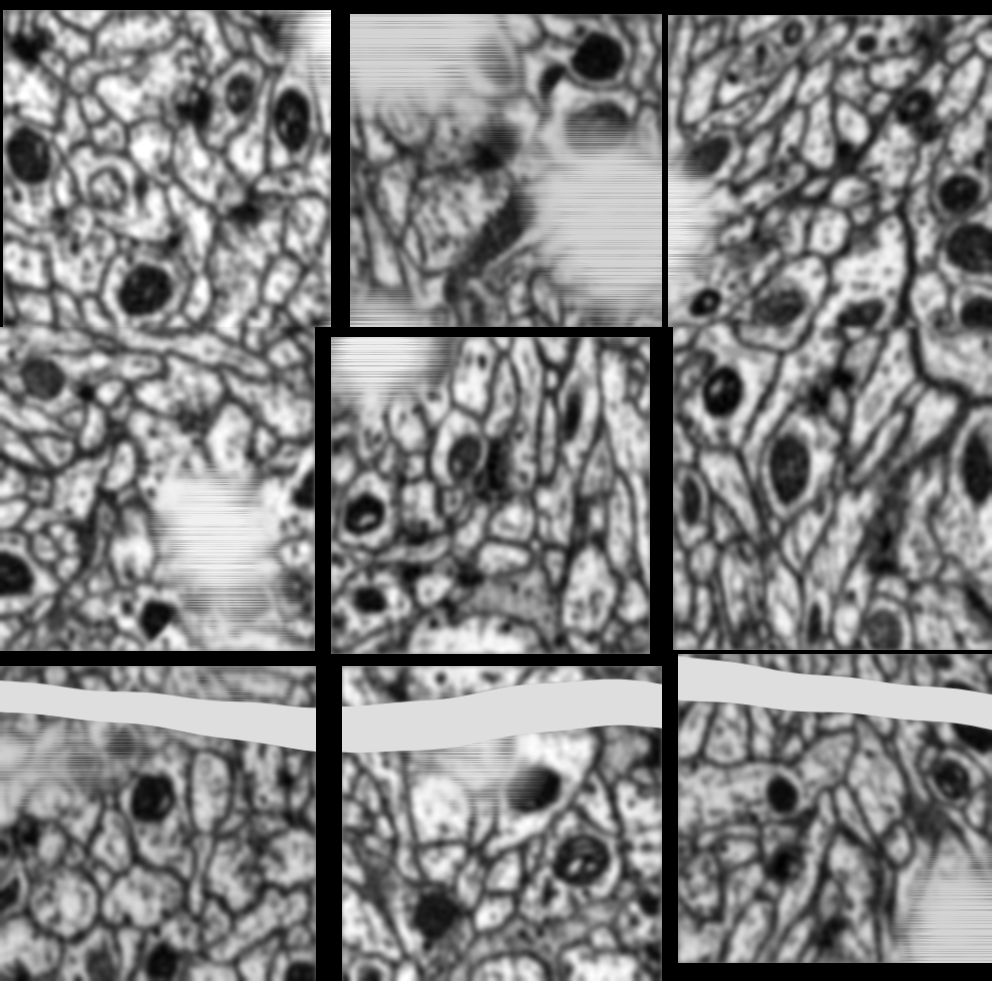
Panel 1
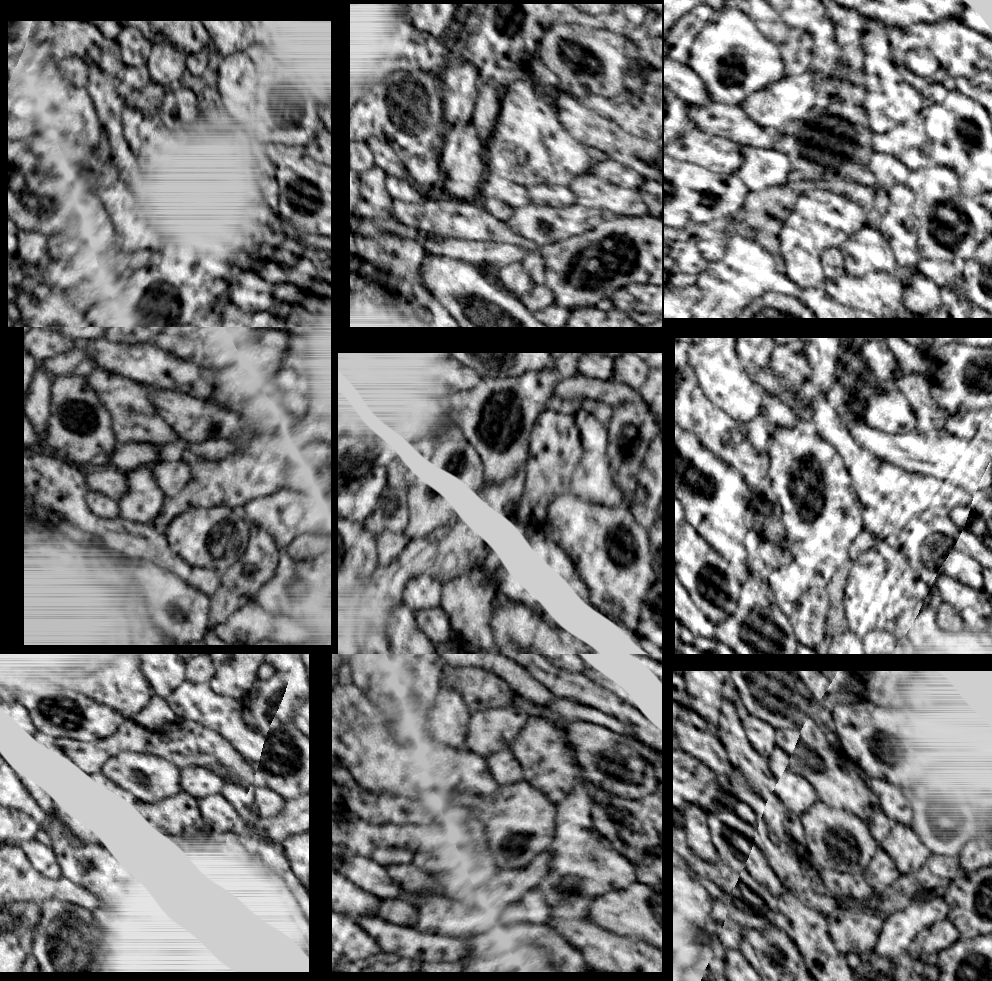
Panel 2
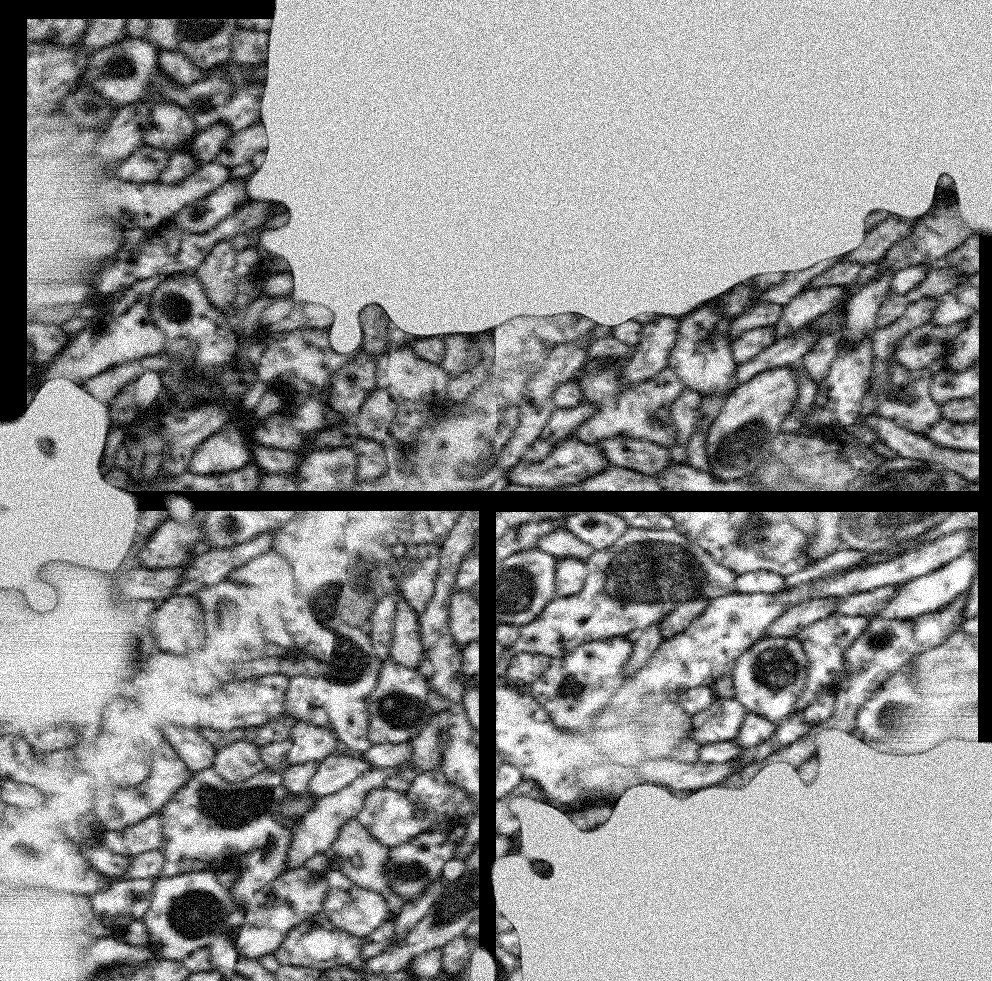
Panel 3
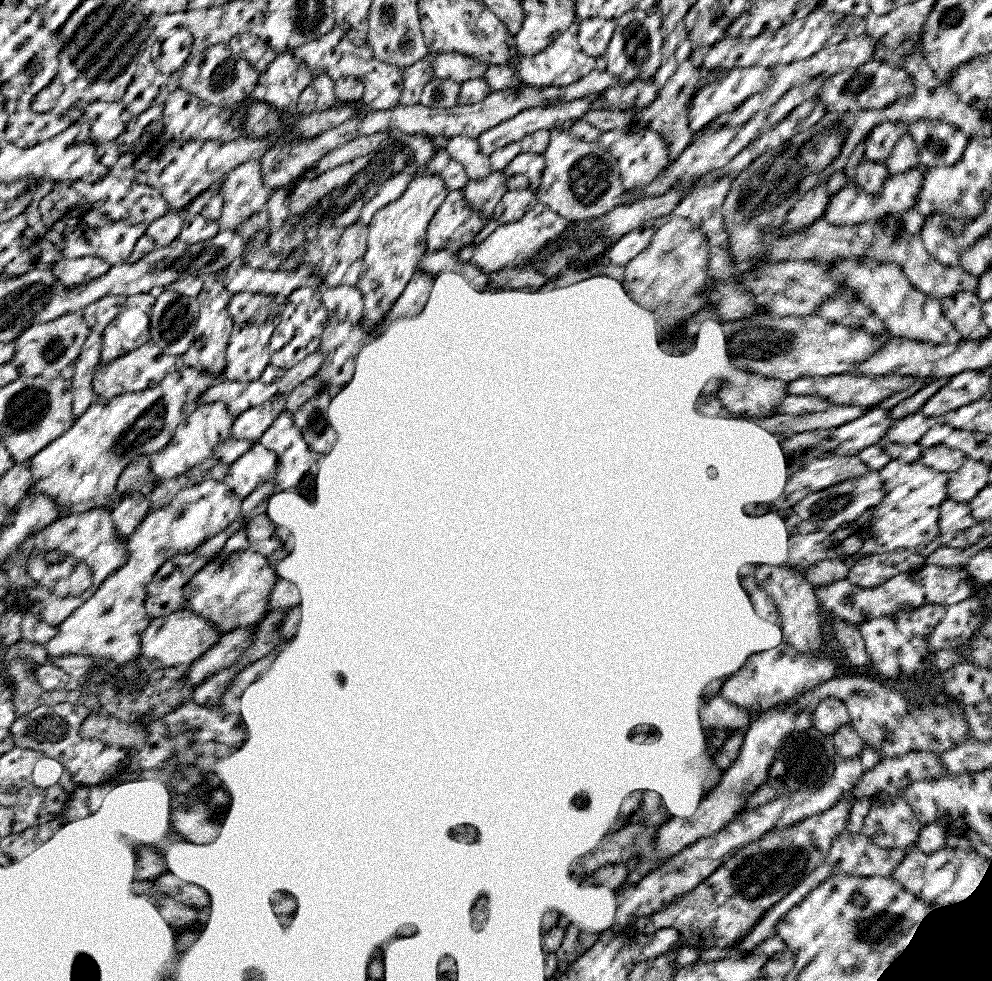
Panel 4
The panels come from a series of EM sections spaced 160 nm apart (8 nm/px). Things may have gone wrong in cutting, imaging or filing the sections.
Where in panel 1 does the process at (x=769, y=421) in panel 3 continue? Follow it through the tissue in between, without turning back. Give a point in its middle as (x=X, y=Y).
(x=530, y=213)

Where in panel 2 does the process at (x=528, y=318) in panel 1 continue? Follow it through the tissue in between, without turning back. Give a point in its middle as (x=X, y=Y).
(x=760, y=733)

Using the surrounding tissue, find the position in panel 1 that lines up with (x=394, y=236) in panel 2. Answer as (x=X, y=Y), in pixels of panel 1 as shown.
(x=145, y=443)

